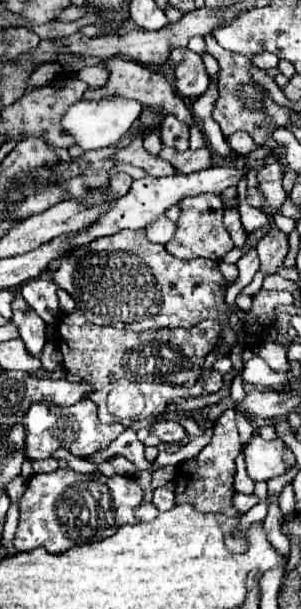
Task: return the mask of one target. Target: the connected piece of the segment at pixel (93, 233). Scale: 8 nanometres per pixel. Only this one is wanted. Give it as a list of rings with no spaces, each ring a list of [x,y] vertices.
[[[243,166],[243,168],[209,168],[209,170],[201,170],[201,172],[193,172],[193,174],[177,174],[177,176],[167,176],[167,178],[147,176],[143,180],[135,180],[131,190],[119,202],[115,202],[109,212],[105,212],[97,222],[93,222],[91,226],[79,230],[77,236],[71,238],[71,246],[77,248],[77,246],[83,246],[83,244],[89,244],[95,238],[117,234],[119,230],[125,230],[125,228],[131,228],[131,230],[147,228],[153,218],[165,214],[165,210],[169,206],[177,204],[185,196],[197,196],[197,194],[203,194],[203,192],[221,194],[225,188],[237,186],[237,182],[247,172],[249,172],[247,166]]]

